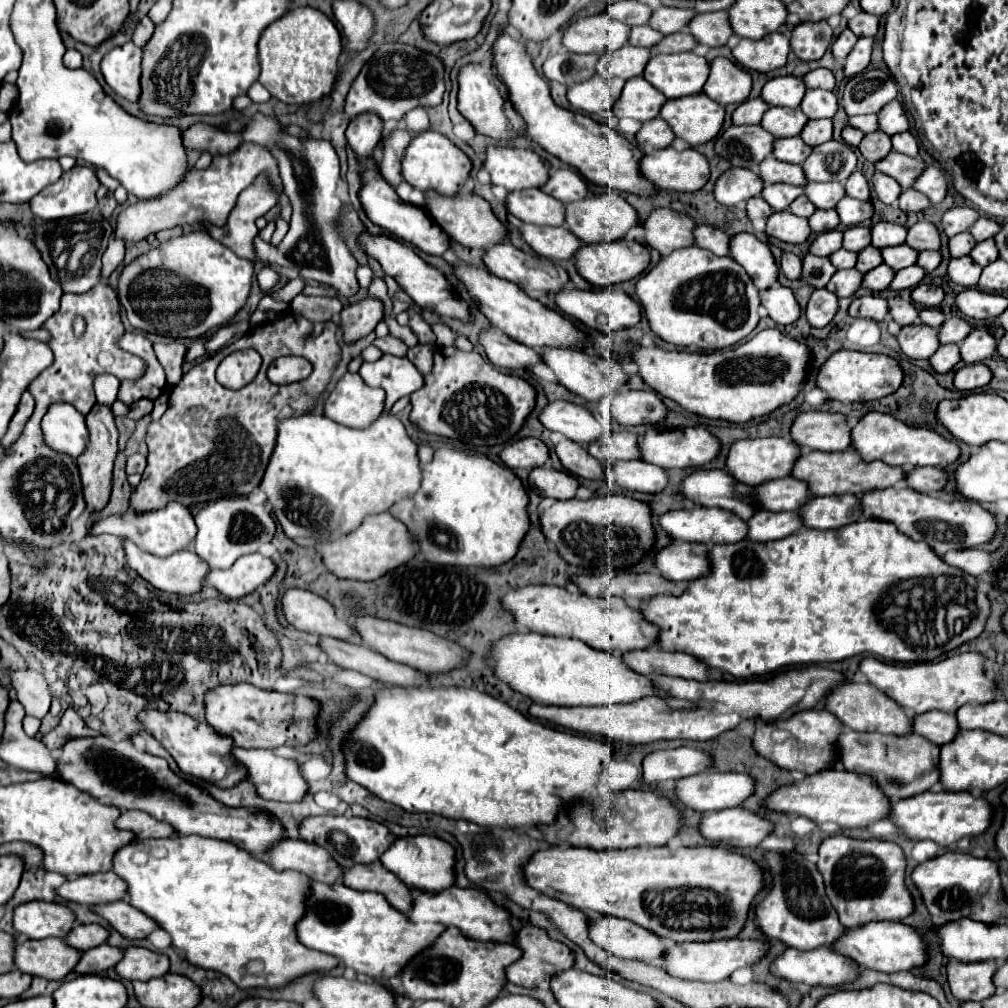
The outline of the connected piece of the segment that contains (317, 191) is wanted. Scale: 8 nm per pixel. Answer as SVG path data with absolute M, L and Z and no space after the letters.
M253 114L249 124L241 130L243 142L253 142L271 152L271 156L277 160L281 180L283 180L283 192L289 196L293 206L293 218L289 232L281 240L279 246L269 246L267 242L255 238L255 250L257 256L267 264L277 264L285 268L295 268L299 276L305 280L319 280L321 284L329 284L337 290L337 296L349 298L357 294L359 282L355 276L357 260L347 250L345 242L339 238L337 232L337 218L341 210L341 200L335 196L335 184L339 180L339 158L333 150L333 146L325 140L307 138L305 142L301 138L289 136L283 132L281 122L275 116L267 114Z

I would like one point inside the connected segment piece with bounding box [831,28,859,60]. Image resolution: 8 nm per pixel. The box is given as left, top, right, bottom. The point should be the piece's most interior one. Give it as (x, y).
(844, 44)

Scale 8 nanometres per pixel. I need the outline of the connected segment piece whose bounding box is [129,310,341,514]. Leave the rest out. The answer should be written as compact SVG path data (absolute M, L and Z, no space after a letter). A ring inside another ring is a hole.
M291 310L281 312L275 320L253 326L237 342L227 344L207 360L197 362L181 382L171 388L167 412L147 428L149 456L143 478L135 492L131 492L129 508L133 512L153 512L165 508L169 502L193 506L219 500L219 496L247 496L261 484L275 448L279 422L291 416L309 414L341 362L337 326L327 322L317 338L305 340L311 328L313 322L305 316ZM239 348L255 348L261 354L263 364L253 382L239 390L229 390L215 380L215 370L227 354ZM279 356L307 358L313 364L311 376L285 386L269 382L267 368Z

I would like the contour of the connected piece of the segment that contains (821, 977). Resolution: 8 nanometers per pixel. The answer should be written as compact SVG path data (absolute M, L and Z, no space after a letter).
M789 948L773 962L771 972L783 980L803 982L809 986L841 986L859 978L855 960L829 948L809 952Z

